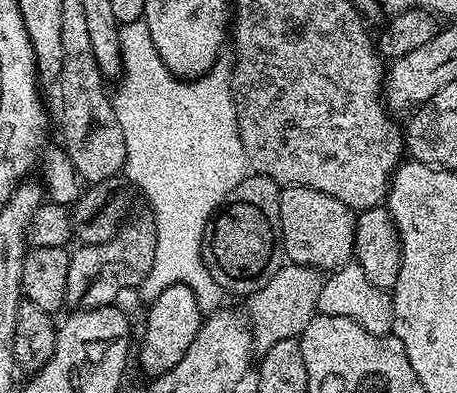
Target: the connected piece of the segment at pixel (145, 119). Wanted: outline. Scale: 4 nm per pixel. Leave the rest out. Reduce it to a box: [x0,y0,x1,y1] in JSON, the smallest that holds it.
[111,21,250,312]

